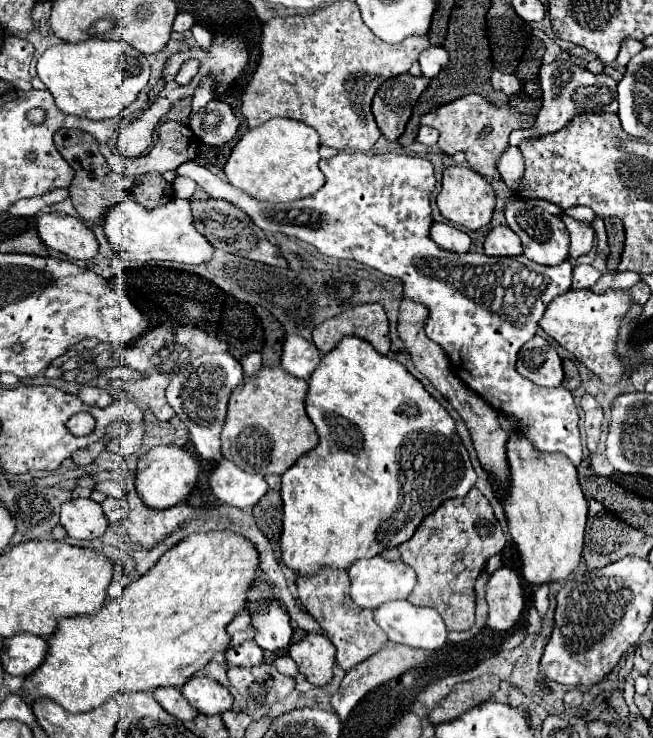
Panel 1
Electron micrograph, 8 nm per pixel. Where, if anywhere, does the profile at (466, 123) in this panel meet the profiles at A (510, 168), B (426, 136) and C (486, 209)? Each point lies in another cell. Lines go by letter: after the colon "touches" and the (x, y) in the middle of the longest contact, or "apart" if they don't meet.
A: touches (497, 161)
B: touches (433, 128)
C: touches (475, 171)

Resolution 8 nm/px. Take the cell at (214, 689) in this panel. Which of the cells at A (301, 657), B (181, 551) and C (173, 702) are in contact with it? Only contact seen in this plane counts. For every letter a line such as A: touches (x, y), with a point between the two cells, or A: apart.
A: apart
B: touches (185, 681)
C: touches (188, 702)

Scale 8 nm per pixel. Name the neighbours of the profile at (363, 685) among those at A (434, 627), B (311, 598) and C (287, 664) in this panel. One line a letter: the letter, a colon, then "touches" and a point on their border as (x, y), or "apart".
A: touches (411, 646)
B: touches (368, 658)
C: apart

